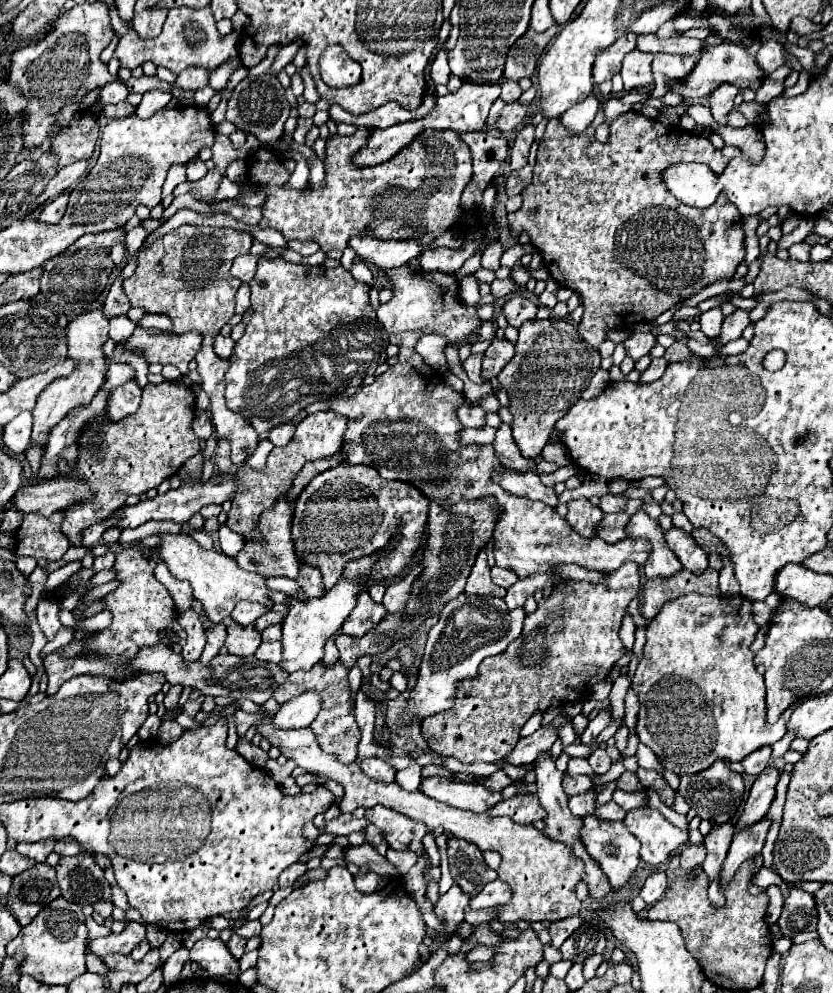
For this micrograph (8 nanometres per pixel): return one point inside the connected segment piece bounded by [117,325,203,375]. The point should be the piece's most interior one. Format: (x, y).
(159, 347)

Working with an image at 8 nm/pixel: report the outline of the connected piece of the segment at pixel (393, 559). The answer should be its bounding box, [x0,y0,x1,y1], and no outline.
[291,465,429,589]

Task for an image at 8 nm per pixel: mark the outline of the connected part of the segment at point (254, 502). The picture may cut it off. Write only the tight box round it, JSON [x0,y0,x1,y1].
[227,411,345,539]

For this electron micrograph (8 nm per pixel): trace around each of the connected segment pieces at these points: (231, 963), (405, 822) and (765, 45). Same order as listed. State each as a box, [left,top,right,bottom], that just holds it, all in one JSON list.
[[191,937,239,977],[365,807,427,853],[755,39,785,75]]

